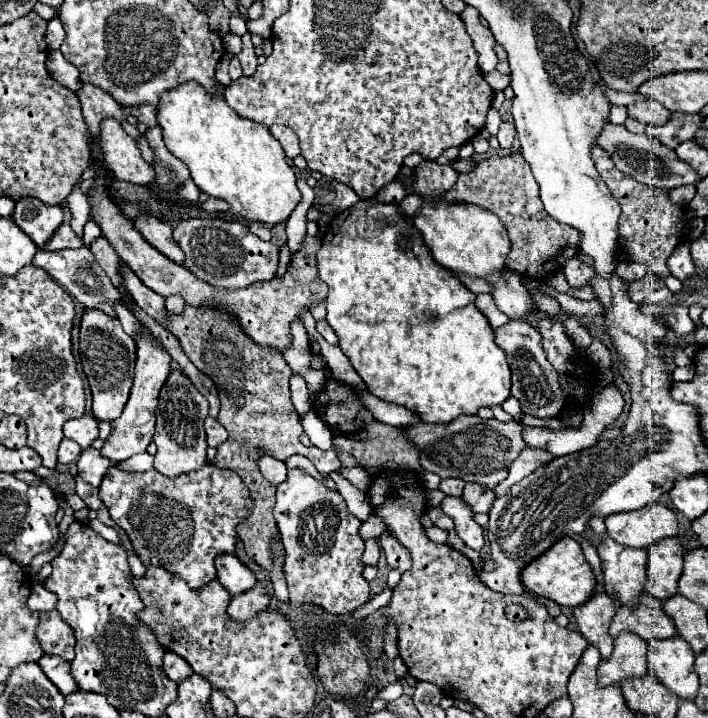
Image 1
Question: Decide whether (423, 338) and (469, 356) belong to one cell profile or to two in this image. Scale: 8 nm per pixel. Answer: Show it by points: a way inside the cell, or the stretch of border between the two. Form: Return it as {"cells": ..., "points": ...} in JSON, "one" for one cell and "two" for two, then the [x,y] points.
{"cells":"one","points":[[446,344]]}

